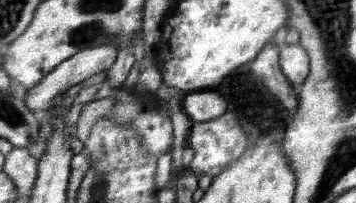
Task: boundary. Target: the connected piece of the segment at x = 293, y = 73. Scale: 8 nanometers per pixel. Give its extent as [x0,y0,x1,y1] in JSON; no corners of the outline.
[279,44,310,92]

